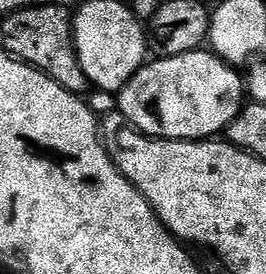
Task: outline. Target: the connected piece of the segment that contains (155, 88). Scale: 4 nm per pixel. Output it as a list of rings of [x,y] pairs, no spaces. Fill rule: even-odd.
[[[198,50],[195,52],[188,52],[187,54],[179,54],[178,56],[161,56],[157,61],[146,63],[144,68],[138,70],[131,78],[131,82],[127,82],[127,86],[121,89],[119,95],[116,97],[117,107],[120,115],[137,131],[145,133],[147,136],[160,138],[162,140],[208,140],[210,138],[217,138],[222,135],[235,122],[237,116],[241,115],[242,109],[247,104],[247,89],[245,82],[240,72],[234,65],[228,64],[226,60],[222,60],[216,52],[212,50]]]

